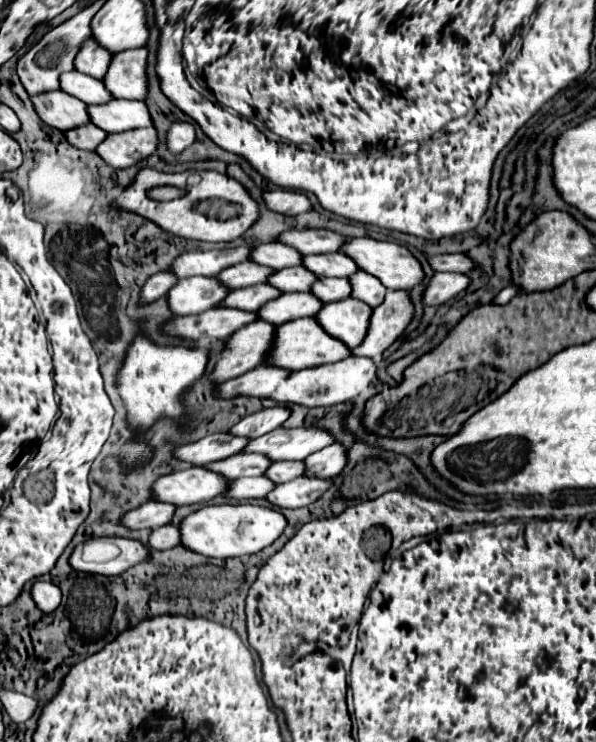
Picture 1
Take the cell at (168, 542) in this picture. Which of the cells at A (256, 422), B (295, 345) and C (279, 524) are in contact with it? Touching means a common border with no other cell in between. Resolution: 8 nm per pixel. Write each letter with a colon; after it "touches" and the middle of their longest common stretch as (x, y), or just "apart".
A: apart
B: apart
C: touches (180, 535)

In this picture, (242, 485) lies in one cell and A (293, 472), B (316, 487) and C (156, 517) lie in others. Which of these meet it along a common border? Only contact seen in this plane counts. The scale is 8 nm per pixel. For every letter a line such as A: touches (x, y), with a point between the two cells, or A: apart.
A: touches (269, 479)
B: touches (269, 491)
C: apart

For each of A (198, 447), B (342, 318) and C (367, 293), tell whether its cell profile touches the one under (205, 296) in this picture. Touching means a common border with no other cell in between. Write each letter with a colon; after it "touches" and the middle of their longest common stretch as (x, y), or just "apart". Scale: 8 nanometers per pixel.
A: apart
B: apart
C: apart

